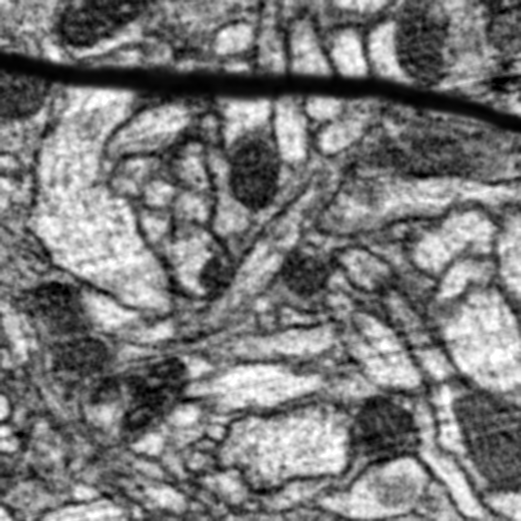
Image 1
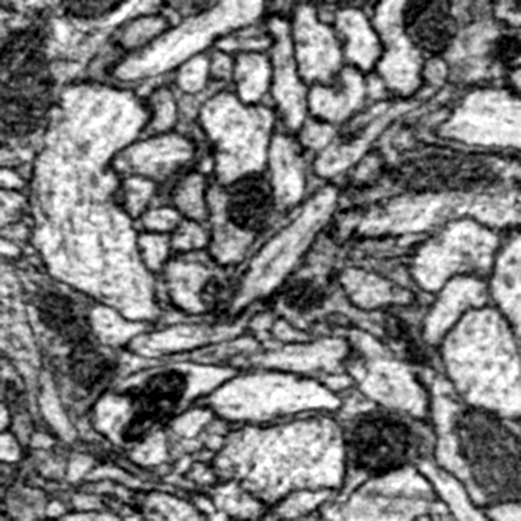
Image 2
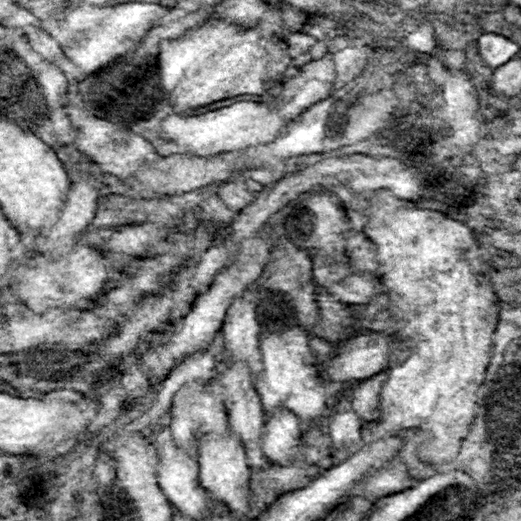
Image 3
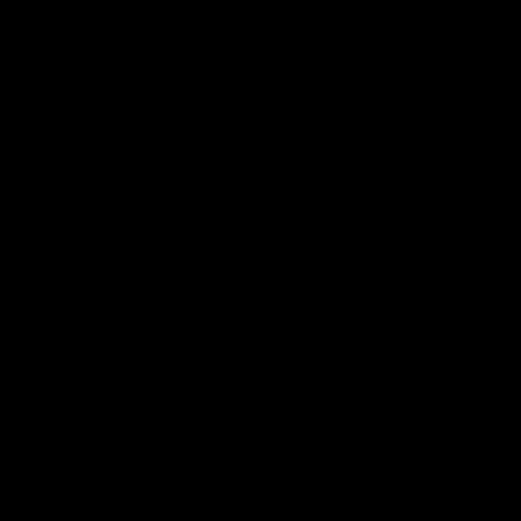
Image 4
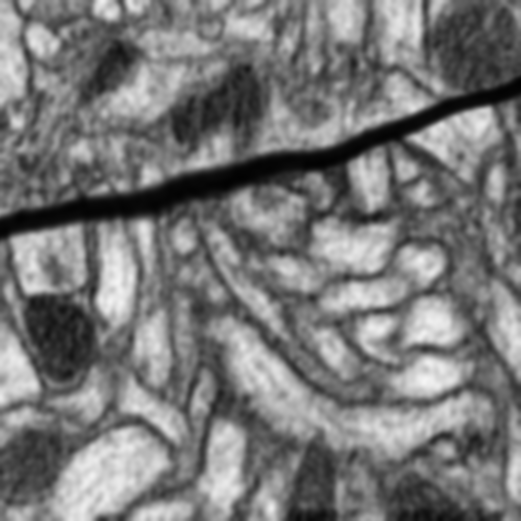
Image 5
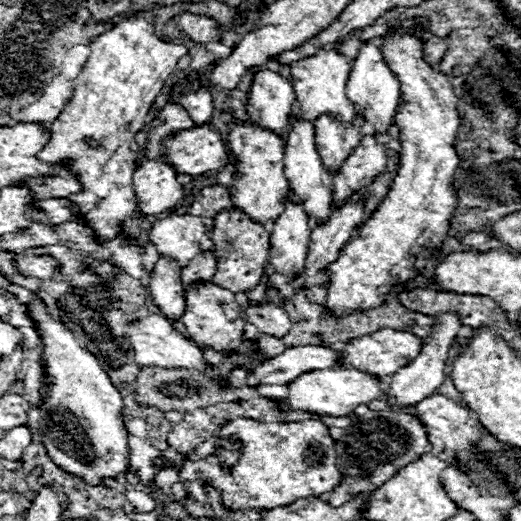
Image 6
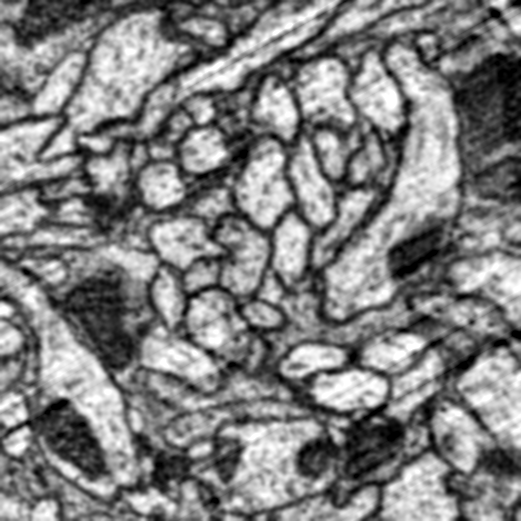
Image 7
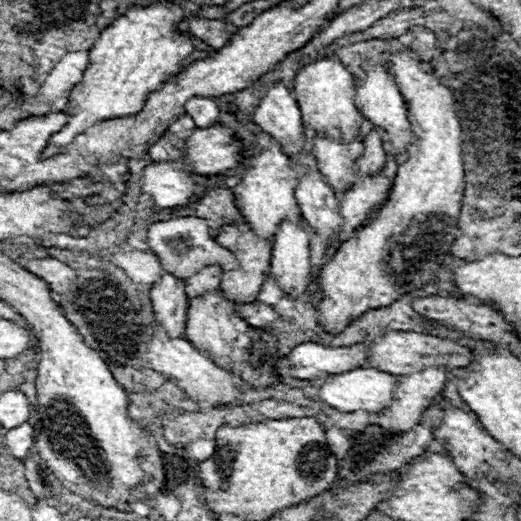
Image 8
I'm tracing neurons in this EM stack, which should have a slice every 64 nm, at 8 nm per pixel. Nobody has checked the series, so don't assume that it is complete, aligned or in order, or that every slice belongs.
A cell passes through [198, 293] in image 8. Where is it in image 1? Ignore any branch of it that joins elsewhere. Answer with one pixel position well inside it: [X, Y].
[189, 207]

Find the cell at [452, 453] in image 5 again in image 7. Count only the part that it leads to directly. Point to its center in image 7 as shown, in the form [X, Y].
[428, 43]

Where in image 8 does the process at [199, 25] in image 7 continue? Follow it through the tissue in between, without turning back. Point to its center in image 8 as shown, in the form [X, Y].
[216, 33]

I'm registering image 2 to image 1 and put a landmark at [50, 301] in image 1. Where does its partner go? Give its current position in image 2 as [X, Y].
[48, 312]

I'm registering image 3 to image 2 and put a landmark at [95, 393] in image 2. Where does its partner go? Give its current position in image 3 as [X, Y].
[412, 112]

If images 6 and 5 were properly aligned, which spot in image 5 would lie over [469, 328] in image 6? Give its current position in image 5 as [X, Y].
[168, 448]

